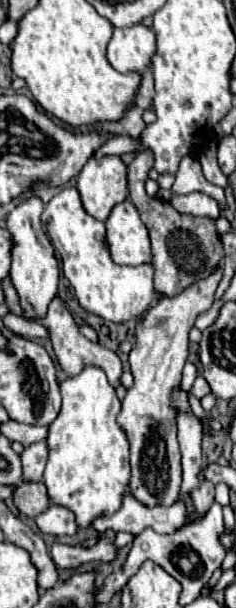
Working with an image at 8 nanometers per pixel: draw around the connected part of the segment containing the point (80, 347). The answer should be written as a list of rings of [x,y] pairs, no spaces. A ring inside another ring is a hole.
[[[58,298],[52,300],[46,318],[36,320],[36,322],[44,324],[44,326],[48,328],[50,340],[52,340],[52,346],[54,346],[54,354],[56,354],[56,358],[58,358],[58,364],[60,364],[60,368],[62,368],[68,376],[76,376],[76,372],[80,372],[80,368],[84,368],[84,364],[92,364],[92,366],[98,366],[98,368],[102,368],[102,370],[106,372],[108,382],[112,384],[112,388],[118,388],[118,386],[120,386],[122,362],[120,362],[118,354],[112,352],[112,350],[102,348],[102,346],[96,344],[96,342],[86,340],[86,338],[78,332],[78,326],[76,326],[74,318],[70,316],[70,312],[64,308],[64,304],[62,304]]]

